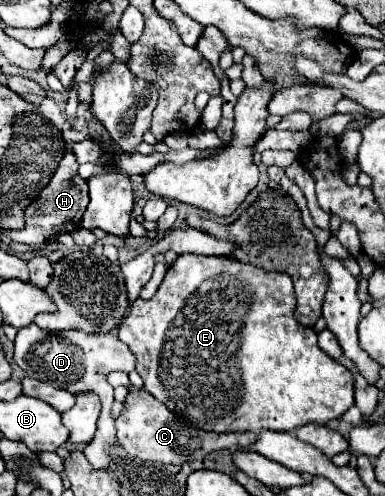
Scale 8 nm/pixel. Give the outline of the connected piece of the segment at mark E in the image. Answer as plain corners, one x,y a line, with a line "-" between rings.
183,253
177,257
177,261
167,269
167,275
163,283
159,285
153,299
143,301
135,299
131,303
129,315
119,325
117,337
129,345
133,355
137,357
137,373
141,375
145,387
155,399
159,399
171,413
175,413
185,423
213,431
213,433
229,433
240,431
261,431
261,429
273,429
273,431
293,431
305,423
319,423
327,425
331,419
339,419
351,405
353,405
353,373
331,359
327,353
323,353
317,347
317,333
311,327
301,325
295,317
295,295
293,295
293,283
287,279
285,273
269,273
259,267
253,267
249,263
239,263
231,257
207,257
207,255
195,255
195,253

